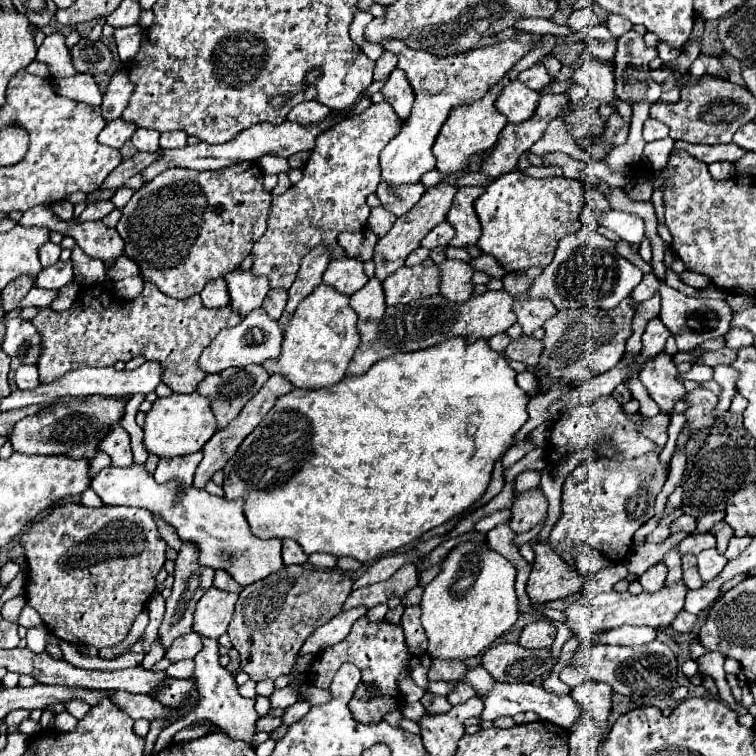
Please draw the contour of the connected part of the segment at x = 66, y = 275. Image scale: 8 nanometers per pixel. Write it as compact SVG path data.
M66 260L66 262L56 262L54 266L48 266L40 272L40 278L36 278L34 286L38 288L62 288L66 286L68 282L74 280L74 266L72 266L72 260Z

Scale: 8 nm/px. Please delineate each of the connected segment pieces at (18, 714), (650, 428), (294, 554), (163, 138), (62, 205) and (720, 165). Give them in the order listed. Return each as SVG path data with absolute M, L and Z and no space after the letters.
M18 709L10 712L6 718L5 723L11 726L18 726L23 720L30 717L30 711L26 709Z
M658 414L658 416L654 416L650 420L648 426L644 426L644 436L648 436L652 442L656 442L660 448L664 448L666 438L668 438L666 428L668 428L668 418L662 416L662 414Z
M288 538L282 540L282 560L286 564L304 564L306 558L308 556L302 552L302 548L294 540L288 540Z
M184 130L160 134L160 146L162 148L180 148L180 146L186 146L186 144L188 144L188 134Z
M69 201L57 202L51 205L54 214L61 220L69 220L73 218L74 204Z
M728 161L712 163L708 166L708 170L715 180L728 179L736 174L734 165Z

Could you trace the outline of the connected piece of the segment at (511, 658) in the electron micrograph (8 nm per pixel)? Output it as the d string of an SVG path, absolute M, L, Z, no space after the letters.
M498 644L484 652L482 666L500 682L532 682L554 666L550 650L528 650L518 644Z

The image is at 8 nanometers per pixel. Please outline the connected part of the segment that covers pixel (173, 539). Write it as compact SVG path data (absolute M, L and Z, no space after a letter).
M152 514L152 518L154 518L154 522L156 522L156 526L158 526L158 532L160 532L160 538L170 546L170 548L174 548L176 552L180 550L180 546L182 546L182 540L176 536L176 532L174 532L174 528L166 528L164 526L164 520L162 518L158 518L156 514Z

